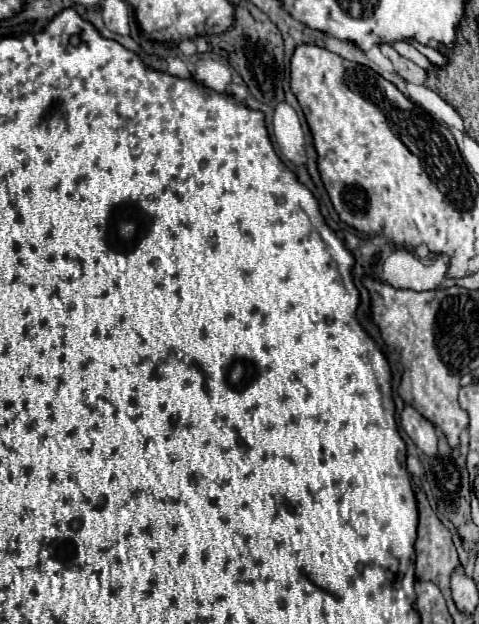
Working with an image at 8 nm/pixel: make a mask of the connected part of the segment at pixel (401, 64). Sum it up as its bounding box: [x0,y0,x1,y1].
[380,44,426,84]

